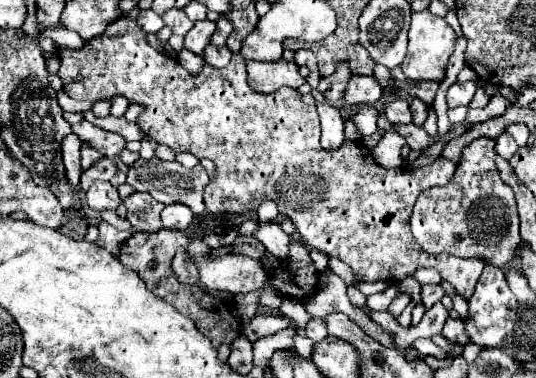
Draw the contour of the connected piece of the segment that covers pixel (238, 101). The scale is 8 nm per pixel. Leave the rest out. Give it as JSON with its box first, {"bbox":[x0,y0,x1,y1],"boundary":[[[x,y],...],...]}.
{"bbox":[59,17,485,297],"boundary":[[[119,17],[107,27],[107,31],[85,43],[83,49],[59,49],[61,69],[59,77],[63,81],[65,93],[73,99],[111,99],[115,95],[125,95],[133,103],[141,103],[145,109],[137,117],[141,131],[175,153],[189,151],[195,157],[213,159],[217,177],[205,189],[205,209],[211,215],[221,213],[251,213],[257,211],[261,203],[273,201],[279,213],[289,217],[303,243],[325,255],[337,257],[347,263],[359,281],[403,281],[411,277],[417,269],[437,269],[445,281],[449,281],[461,297],[471,297],[485,267],[481,259],[459,259],[453,255],[429,255],[425,253],[409,231],[409,215],[413,211],[415,199],[427,187],[431,187],[431,171],[455,171],[457,163],[447,157],[437,157],[431,165],[419,169],[385,169],[371,155],[367,155],[355,141],[343,141],[335,151],[321,149],[319,145],[319,119],[315,105],[305,105],[299,91],[291,87],[281,87],[271,95],[259,95],[251,91],[247,83],[245,59],[235,53],[231,63],[223,69],[203,65],[201,73],[191,75],[181,67],[177,59],[161,55],[145,41],[145,31],[137,21],[129,17]]]}

